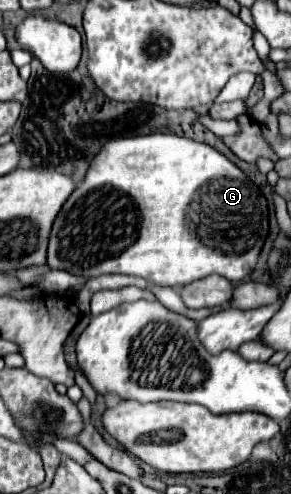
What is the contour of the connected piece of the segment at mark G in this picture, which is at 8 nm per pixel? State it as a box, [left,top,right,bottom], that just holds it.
[47,133,269,287]

